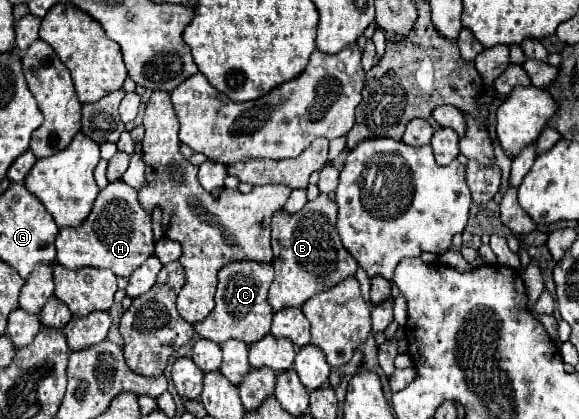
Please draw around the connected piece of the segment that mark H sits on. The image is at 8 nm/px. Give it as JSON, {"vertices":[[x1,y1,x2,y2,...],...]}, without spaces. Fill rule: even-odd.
{"vertices":[[122,179,108,183,100,189,94,209,80,227,62,227,56,237,56,261,68,269,98,267,110,269,116,275,130,277,154,253,152,213,138,201,138,191,126,185]]}

